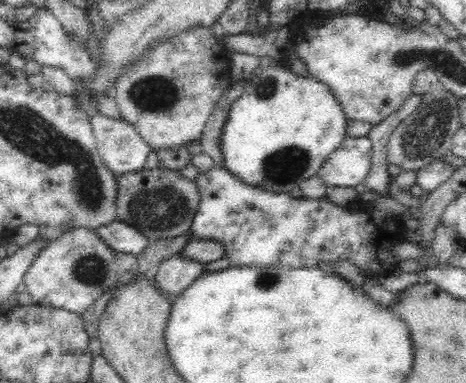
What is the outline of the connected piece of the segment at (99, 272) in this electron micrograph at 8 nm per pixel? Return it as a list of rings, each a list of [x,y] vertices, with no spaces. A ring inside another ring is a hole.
[[[74,227],[73,230],[67,231],[61,238],[44,245],[44,248],[40,248],[40,252],[37,252],[36,258],[26,270],[23,282],[26,284],[27,292],[32,295],[33,303],[63,308],[66,311],[82,315],[101,294],[111,291],[136,264],[136,256],[116,252],[108,248],[108,245],[100,241],[96,230],[86,227]]]

